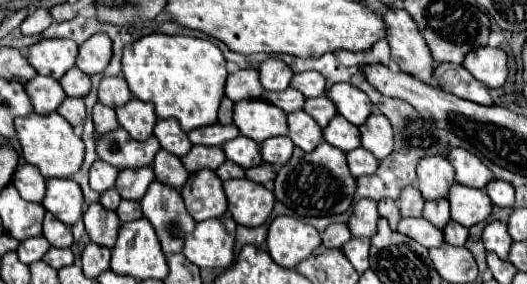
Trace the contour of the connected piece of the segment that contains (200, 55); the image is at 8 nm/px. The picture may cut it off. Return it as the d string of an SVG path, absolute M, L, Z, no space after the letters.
M149 34L123 48L123 76L131 94L143 102L153 102L157 118L175 118L183 132L217 122L227 70L221 50L203 38Z

